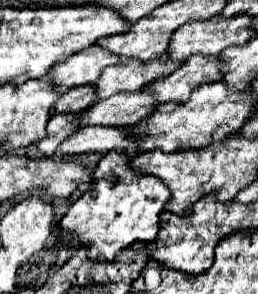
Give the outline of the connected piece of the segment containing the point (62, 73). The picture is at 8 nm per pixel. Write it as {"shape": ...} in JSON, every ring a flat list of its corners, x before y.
{"shape":[[92,44,68,58,66,62,62,62,60,66,54,66,54,70,50,70,48,74,48,80,64,90,82,84,94,84,106,66,118,64,120,60,124,60,124,56,112,54,110,50]]}

